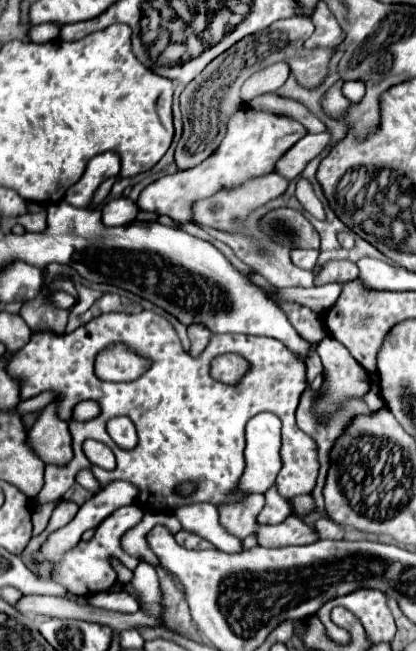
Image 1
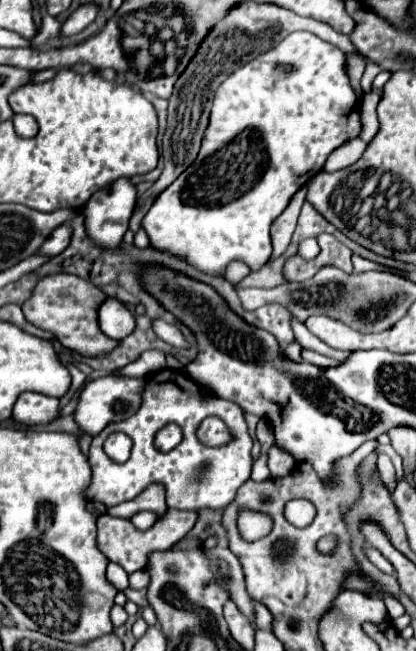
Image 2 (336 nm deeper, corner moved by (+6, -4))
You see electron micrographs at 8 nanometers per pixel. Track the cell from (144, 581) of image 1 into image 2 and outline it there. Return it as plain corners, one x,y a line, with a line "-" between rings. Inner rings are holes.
138,511
138,513
134,513
134,515
130,517
130,521
132,521
138,529
148,529
148,527
152,527
152,525
156,523
156,519
158,519
158,515
156,515
154,511

